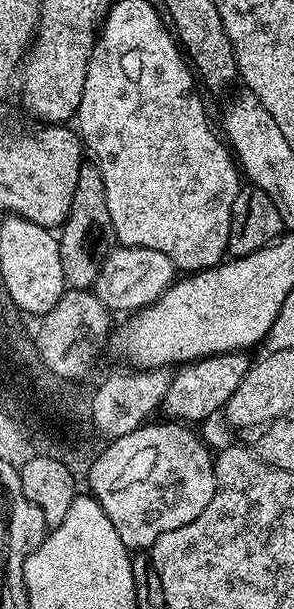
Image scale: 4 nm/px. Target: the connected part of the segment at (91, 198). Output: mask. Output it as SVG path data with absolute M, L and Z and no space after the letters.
M83 162L80 177L76 177L76 193L72 193L72 209L68 209L68 217L62 222L56 238L67 288L93 288L100 260L105 256L108 245L115 242L112 213L108 213L108 193L104 193L104 177L97 163Z

